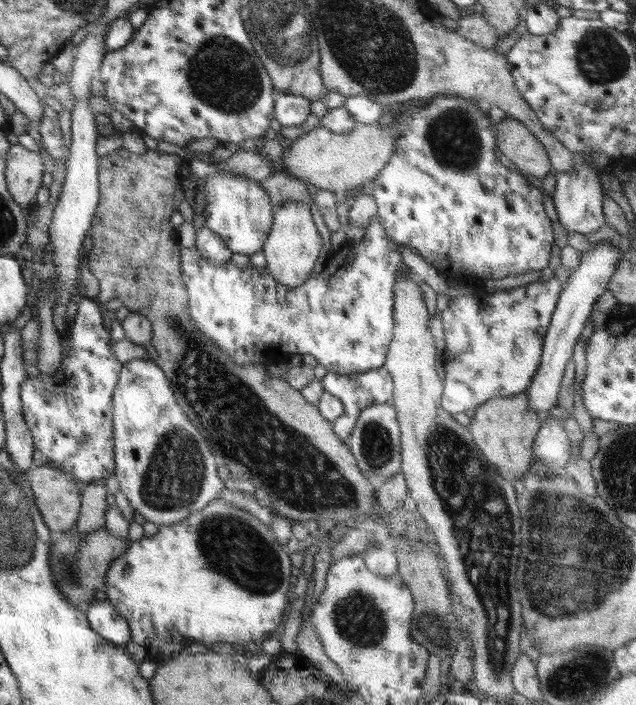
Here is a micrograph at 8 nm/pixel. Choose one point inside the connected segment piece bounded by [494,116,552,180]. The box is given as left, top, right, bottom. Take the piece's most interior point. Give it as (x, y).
(516, 142)

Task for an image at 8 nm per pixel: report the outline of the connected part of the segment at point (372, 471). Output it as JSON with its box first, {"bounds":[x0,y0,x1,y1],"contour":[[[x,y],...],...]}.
{"bounds":[348,403,401,489],"contour":[[[389,403],[372,404],[363,408],[358,414],[354,430],[348,439],[348,446],[356,465],[362,469],[364,477],[378,489],[390,478],[390,475],[398,473],[401,468],[401,432],[394,406]]]}

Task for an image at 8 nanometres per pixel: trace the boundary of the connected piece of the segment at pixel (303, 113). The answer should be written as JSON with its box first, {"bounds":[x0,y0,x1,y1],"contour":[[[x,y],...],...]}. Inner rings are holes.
{"bounds":[274,93,312,127],"contour":[[[279,93],[274,102],[274,117],[282,127],[300,126],[312,110],[312,101],[304,96]]]}

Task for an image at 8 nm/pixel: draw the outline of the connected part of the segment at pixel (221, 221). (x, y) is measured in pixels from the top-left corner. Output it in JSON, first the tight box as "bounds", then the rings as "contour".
{"bounds":[205,171,275,255],"contour":[[[220,171],[208,175],[205,180],[205,227],[218,233],[233,253],[251,255],[262,250],[262,245],[272,228],[275,210],[264,187],[253,178],[236,173],[220,173]]]}

